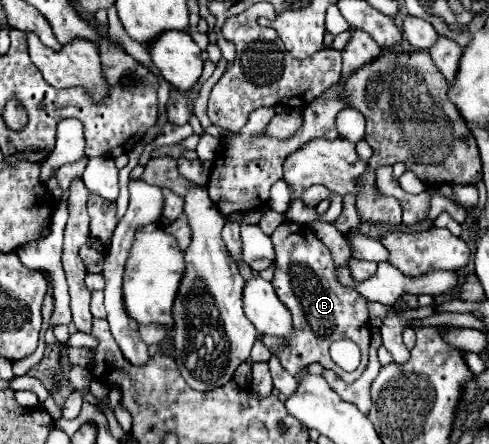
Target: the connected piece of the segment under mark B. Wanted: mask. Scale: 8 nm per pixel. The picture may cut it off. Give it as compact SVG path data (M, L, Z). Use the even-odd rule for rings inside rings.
M284 221L272 235L272 243L276 249L276 275L272 285L276 289L278 299L292 313L294 333L290 341L276 341L262 335L262 343L270 353L278 357L282 367L290 375L298 375L312 363L320 363L324 369L332 369L342 381L354 383L368 365L368 347L370 347L370 327L368 327L368 309L366 299L360 297L354 289L348 289L336 281L334 261L328 253L328 247L312 233L310 225L300 225L292 221ZM338 339L354 341L362 351L362 363L356 371L346 373L330 359L330 343Z

